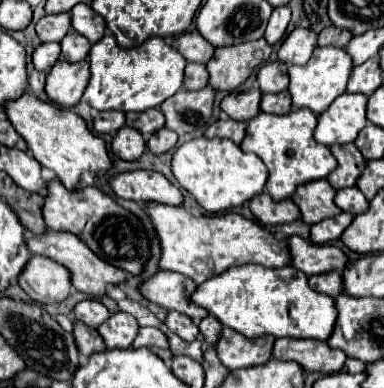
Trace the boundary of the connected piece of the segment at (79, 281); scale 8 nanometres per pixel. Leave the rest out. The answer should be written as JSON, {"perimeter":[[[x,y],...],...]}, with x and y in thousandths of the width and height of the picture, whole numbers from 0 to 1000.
{"perimeter":[[[120,593],[104,608],[73,608],[68,613],[68,634],[83,655],[104,655],[120,665],[135,665],[146,675],[156,675],[167,691],[177,691],[177,701],[188,706],[188,732],[193,742],[203,742],[219,758],[234,763],[266,763],[276,732],[313,732],[318,722],[328,722],[328,701],[271,675],[266,665],[255,665],[219,624],[208,624],[208,613],[198,613],[193,603],[177,598],[146,598],[146,593]]]}

